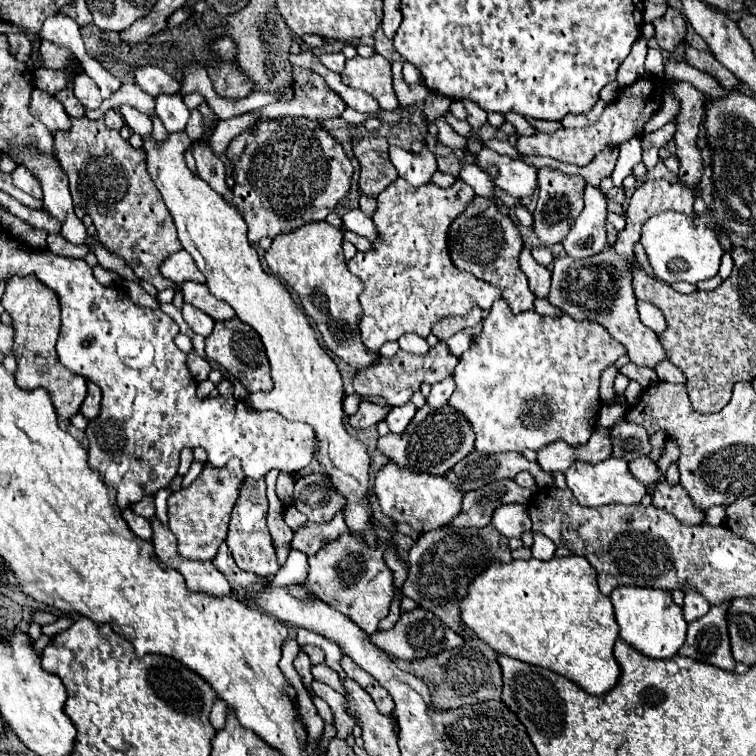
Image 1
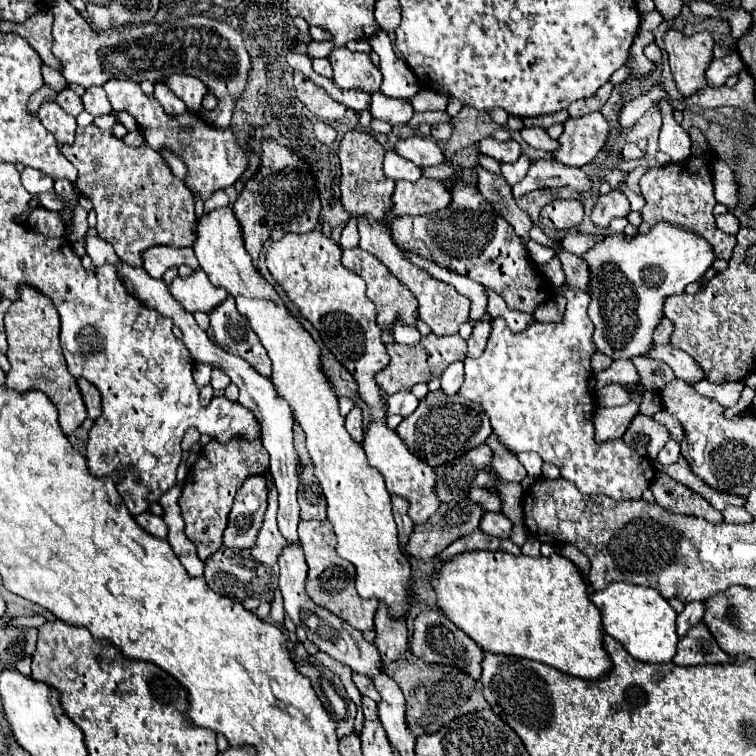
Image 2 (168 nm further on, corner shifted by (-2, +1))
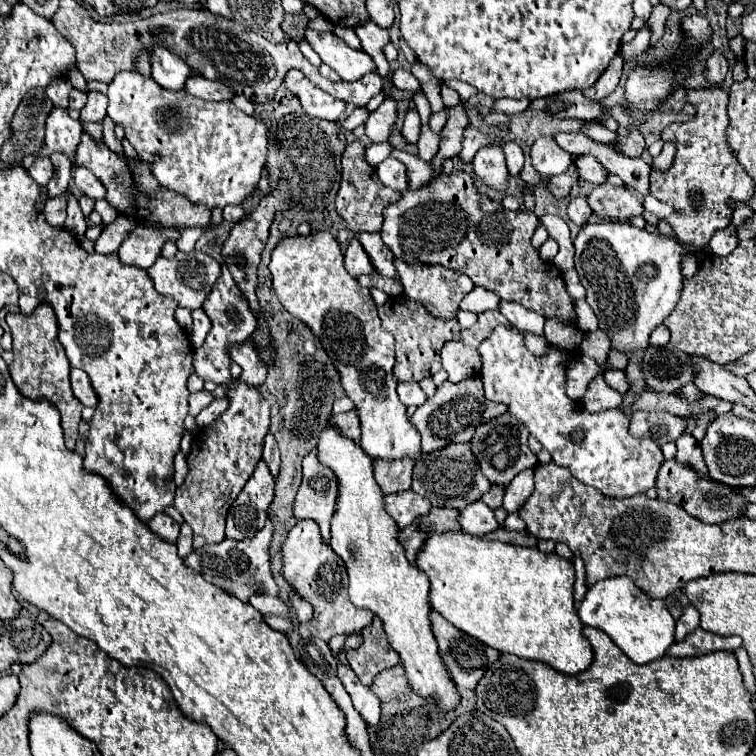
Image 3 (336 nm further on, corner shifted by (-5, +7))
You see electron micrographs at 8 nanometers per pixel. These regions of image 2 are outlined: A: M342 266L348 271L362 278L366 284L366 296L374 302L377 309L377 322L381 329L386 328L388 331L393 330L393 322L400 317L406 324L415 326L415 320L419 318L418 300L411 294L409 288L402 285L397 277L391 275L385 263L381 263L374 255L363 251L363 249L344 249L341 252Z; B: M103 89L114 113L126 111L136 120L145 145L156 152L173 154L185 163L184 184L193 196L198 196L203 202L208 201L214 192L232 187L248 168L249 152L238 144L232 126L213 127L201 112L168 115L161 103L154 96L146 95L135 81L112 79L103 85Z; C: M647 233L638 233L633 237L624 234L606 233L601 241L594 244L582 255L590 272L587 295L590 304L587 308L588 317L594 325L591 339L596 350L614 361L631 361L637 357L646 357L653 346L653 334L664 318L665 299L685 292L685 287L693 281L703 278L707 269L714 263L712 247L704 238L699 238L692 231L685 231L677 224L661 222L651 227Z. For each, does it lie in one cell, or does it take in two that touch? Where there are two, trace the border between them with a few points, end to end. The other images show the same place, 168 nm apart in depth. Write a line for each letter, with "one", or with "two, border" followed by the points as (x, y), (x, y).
A: one
B: one
C: one

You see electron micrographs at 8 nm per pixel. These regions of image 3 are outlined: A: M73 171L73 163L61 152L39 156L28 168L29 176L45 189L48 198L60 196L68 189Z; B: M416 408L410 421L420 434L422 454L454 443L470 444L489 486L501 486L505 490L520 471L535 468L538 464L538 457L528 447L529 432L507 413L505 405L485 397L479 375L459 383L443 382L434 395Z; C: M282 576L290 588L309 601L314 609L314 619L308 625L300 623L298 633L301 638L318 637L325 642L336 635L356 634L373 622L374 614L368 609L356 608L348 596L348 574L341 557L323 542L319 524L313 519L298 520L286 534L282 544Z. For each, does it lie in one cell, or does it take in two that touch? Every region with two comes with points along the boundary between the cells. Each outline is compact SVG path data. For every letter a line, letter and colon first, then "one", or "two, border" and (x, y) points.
A: two, border (48, 155), (48, 159), (53, 167), (53, 174), (45, 188)
B: two, border (506, 412), (480, 424), (474, 430), (470, 443)
C: one

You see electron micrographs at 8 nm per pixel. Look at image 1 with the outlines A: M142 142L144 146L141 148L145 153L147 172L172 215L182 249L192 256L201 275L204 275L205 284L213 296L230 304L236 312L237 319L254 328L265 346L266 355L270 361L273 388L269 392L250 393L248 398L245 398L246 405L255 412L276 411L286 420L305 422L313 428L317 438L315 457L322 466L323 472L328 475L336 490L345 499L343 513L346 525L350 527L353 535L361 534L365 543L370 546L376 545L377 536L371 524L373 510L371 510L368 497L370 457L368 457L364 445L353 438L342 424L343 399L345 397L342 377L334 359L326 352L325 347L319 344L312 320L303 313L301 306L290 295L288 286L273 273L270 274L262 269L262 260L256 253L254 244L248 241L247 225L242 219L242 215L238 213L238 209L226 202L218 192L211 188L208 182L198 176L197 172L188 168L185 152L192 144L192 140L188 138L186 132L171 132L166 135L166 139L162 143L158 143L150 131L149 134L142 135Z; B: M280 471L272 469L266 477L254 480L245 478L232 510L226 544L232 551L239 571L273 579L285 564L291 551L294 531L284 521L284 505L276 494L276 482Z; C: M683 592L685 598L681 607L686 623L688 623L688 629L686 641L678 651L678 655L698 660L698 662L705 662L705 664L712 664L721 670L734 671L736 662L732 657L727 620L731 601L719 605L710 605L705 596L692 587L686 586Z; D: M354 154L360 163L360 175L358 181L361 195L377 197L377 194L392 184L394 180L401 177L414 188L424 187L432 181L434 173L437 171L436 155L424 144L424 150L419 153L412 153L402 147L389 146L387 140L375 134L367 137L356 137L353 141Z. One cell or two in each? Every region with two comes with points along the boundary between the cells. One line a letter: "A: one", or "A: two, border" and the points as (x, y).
A: one
B: two, border (265, 477), (265, 496), (268, 505), (266, 523), (277, 561), (281, 566)
C: two, border (710, 605), (704, 615), (688, 623)
D: two, border (389, 146), (389, 159), (399, 176)

